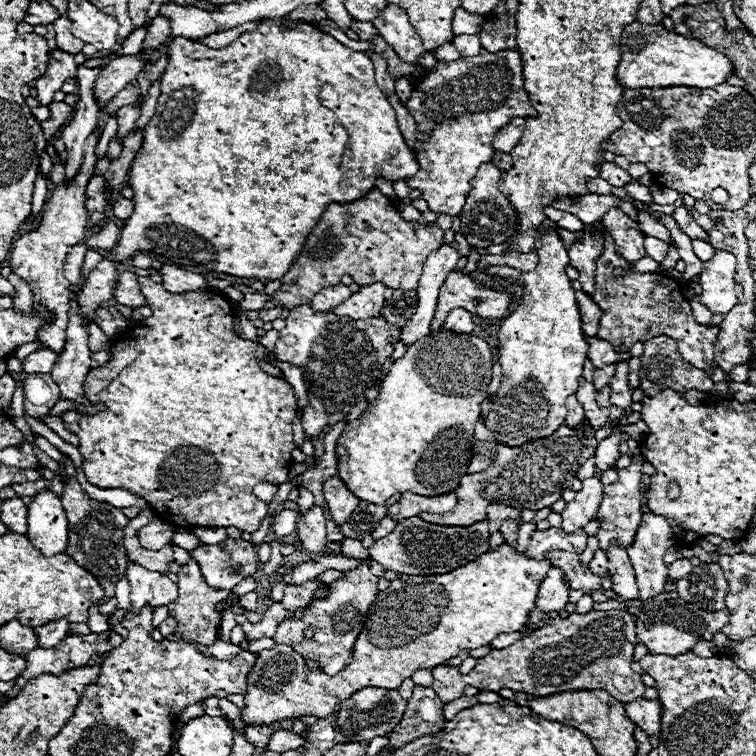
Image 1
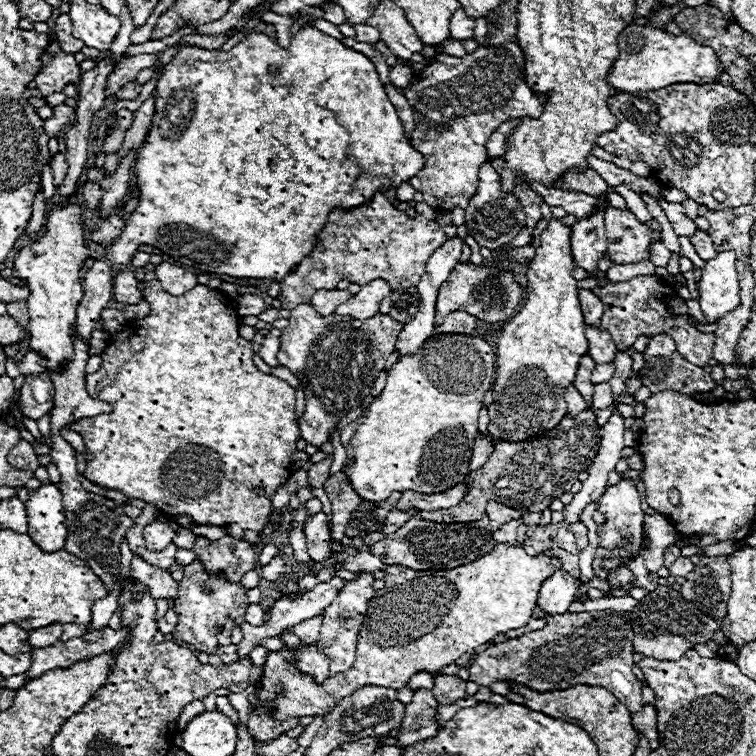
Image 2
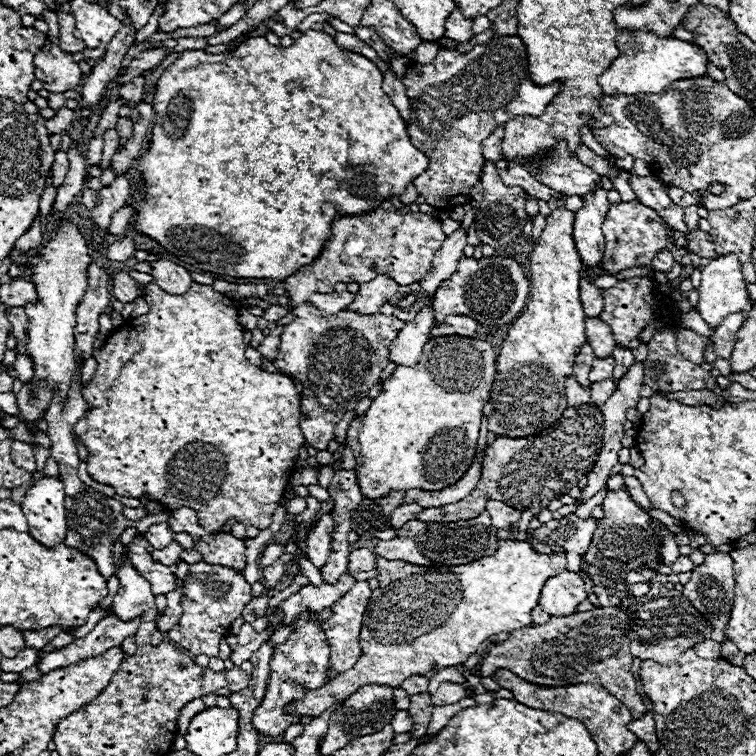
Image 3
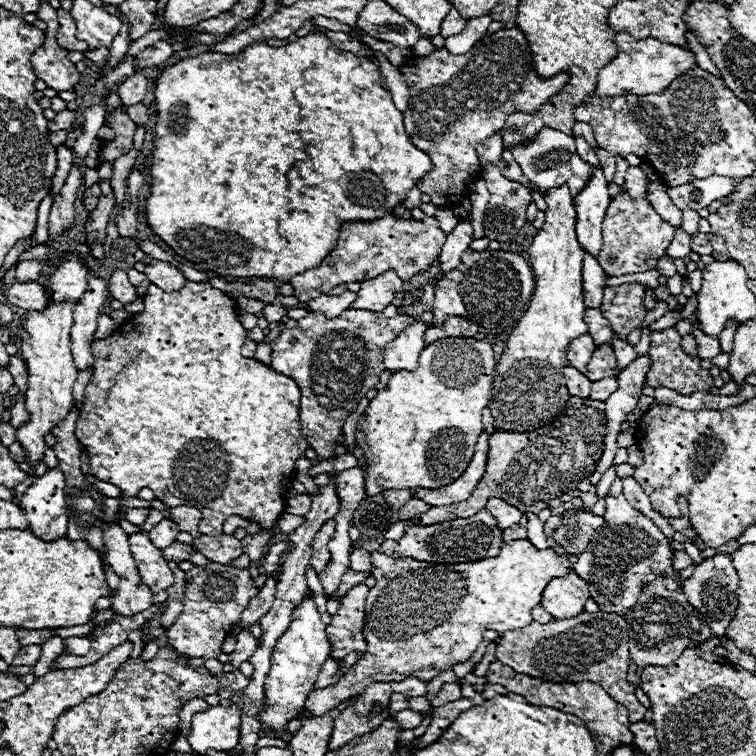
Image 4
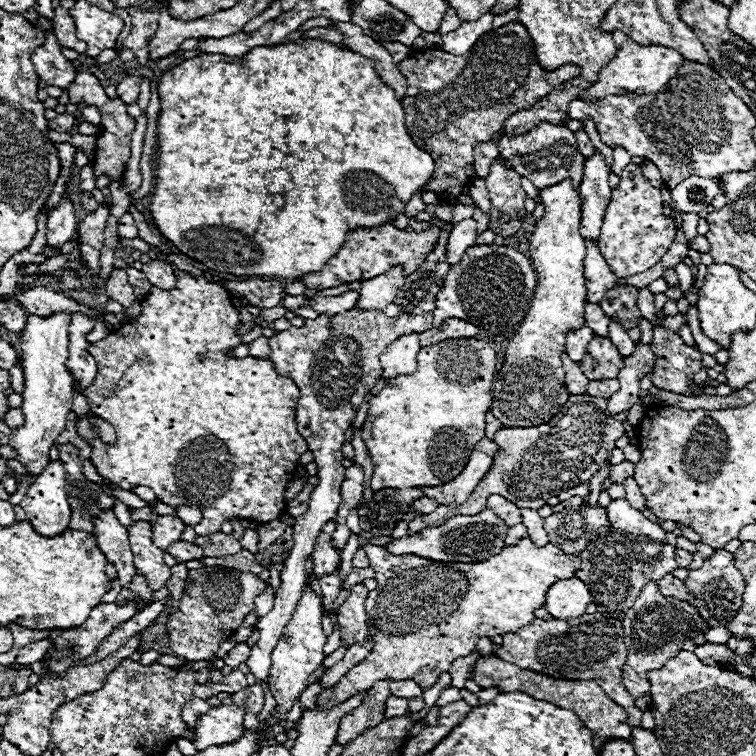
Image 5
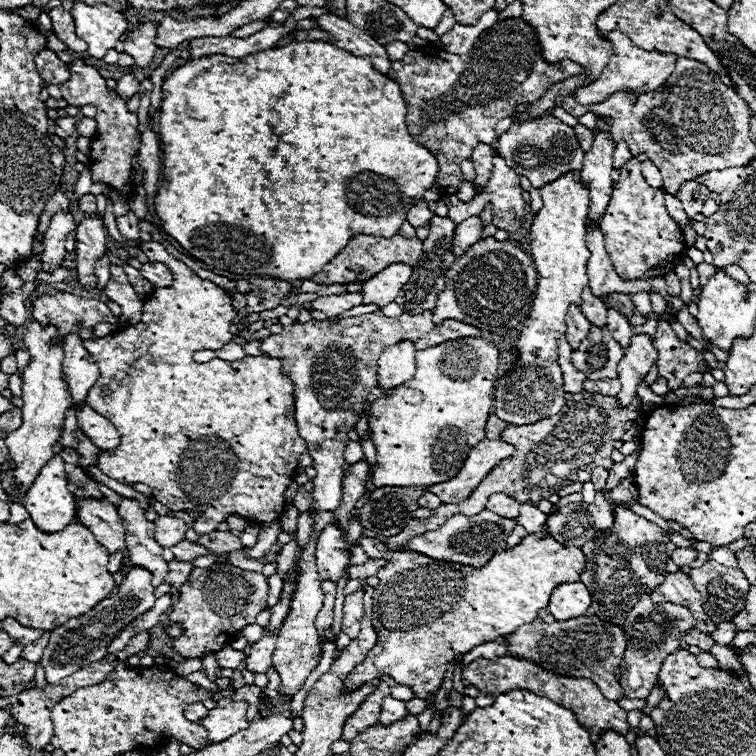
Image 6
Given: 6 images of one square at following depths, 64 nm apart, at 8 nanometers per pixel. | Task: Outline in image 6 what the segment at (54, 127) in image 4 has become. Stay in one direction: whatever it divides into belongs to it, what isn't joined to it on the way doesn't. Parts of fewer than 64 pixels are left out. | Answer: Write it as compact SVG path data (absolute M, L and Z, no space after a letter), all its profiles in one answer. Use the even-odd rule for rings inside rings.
M68 116L68 118L58 118L58 120L56 120L54 132L56 132L56 136L60 136L62 140L66 140L68 136L72 136L74 130L76 130L76 118Z

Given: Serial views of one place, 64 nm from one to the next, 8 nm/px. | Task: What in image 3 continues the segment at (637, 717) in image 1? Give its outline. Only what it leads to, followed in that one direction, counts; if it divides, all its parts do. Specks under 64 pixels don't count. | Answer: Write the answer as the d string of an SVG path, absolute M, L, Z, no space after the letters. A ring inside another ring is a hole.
M650 712L640 720L632 720L628 724L628 730L632 730L636 734L636 738L640 742L644 742L652 754L658 752L658 738L656 738L656 730L654 730L654 718L652 718Z

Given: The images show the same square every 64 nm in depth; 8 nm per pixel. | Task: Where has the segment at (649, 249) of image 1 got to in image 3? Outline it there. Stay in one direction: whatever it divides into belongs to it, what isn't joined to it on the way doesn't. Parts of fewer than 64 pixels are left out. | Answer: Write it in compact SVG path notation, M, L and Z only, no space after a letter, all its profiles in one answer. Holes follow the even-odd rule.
M668 250L658 252L656 254L656 260L652 260L652 268L656 272L670 272L672 266L674 266L674 258L672 258L672 254Z

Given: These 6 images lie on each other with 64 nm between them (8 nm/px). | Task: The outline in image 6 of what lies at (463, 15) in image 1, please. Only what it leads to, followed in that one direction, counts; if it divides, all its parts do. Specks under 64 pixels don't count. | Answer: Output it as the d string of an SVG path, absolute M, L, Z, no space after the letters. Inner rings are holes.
M446 10L444 14L442 14L442 18L440 18L440 22L438 22L438 26L434 28L434 34L438 34L438 36L442 36L442 34L446 34L452 26L456 24L456 20L454 20L454 16L452 16L452 12L450 10Z

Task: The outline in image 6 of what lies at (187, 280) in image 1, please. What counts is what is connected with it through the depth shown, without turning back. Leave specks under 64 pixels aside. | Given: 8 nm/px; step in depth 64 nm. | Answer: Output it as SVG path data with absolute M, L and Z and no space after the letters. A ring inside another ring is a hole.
M160 262L142 264L140 274L142 274L142 278L146 278L154 288L162 288L162 286L166 286L166 284L172 282L170 270L168 270L164 264L160 264Z

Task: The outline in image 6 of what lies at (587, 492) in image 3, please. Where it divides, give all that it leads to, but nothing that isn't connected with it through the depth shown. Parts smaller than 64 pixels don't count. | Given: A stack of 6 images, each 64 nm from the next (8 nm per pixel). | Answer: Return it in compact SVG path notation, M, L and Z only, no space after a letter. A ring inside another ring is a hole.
M634 334L630 338L630 346L626 348L624 358L618 364L618 378L622 382L622 390L618 394L620 406L626 406L634 400L638 382L648 374L656 358L658 352L652 344L650 334Z

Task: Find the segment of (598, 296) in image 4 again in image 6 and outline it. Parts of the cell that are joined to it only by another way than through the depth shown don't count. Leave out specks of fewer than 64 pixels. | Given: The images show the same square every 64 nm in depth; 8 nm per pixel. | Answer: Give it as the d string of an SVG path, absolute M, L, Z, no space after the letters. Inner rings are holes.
M600 224L598 228L590 228L590 232L586 234L586 240L588 240L588 250L592 252L590 260L588 260L588 278L590 278L590 288L594 292L594 296L602 296L602 294L608 294L608 292L624 292L624 294L636 294L636 292L660 292L660 294L666 294L666 280L664 278L654 278L652 282L650 280L634 280L634 282L624 282L612 262L610 262L610 256L606 252L606 242L604 242L604 234L600 230Z

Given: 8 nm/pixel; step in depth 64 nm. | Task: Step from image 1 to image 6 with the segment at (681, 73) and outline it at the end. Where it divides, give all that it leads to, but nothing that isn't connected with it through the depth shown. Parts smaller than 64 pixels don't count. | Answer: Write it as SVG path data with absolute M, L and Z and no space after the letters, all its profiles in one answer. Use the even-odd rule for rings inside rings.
M606 32L606 38L612 42L614 48L614 56L610 58L610 64L606 66L606 70L600 74L598 80L594 80L592 84L578 88L572 96L578 104L598 104L604 102L606 98L610 98L614 92L650 92L660 88L668 76L672 74L672 68L676 66L676 56L674 54L662 54L662 52L648 52L638 48L636 44L630 42L628 36L624 36L622 32Z

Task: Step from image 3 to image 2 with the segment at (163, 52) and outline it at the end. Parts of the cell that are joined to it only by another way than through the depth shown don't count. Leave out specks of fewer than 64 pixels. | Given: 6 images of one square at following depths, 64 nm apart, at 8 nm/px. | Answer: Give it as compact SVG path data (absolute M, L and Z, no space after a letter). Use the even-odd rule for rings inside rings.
M138 54L138 56L130 56L120 60L120 64L114 68L112 76L108 76L108 88L106 94L114 94L118 92L124 84L136 80L138 72L144 68L152 68L158 62L158 54Z

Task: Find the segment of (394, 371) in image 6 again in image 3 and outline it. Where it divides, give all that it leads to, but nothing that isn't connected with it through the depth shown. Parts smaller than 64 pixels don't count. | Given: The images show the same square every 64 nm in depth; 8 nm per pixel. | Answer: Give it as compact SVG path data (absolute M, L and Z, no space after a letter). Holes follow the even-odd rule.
M422 308L422 312L400 330L396 340L390 344L388 360L396 366L416 366L424 344L430 340L430 330L434 328L432 308Z

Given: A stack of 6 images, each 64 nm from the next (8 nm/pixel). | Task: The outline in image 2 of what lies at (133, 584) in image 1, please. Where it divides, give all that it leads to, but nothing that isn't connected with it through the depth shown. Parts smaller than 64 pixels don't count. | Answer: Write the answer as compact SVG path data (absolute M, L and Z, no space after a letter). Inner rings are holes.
M134 554L130 564L130 576L148 586L148 592L154 600L158 598L172 598L178 594L178 582L172 578L170 570L156 568L144 562L138 554Z

